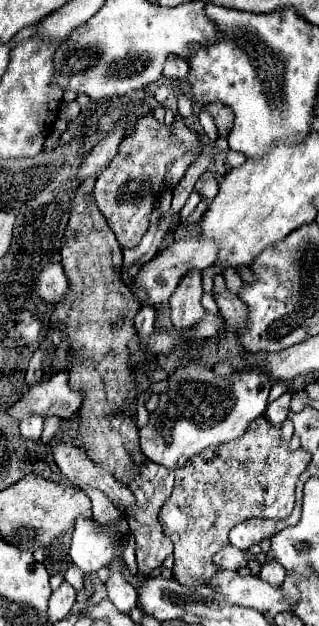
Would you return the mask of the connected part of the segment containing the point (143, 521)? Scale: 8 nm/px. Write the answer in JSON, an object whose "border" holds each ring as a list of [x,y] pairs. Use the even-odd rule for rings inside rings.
{"border":[[[146,461],[144,467],[140,467],[140,477],[134,479],[132,483],[128,483],[128,487],[132,489],[136,501],[138,501],[138,509],[134,513],[134,517],[128,517],[130,523],[130,531],[136,537],[136,559],[138,559],[138,571],[142,575],[152,573],[156,567],[162,565],[162,561],[172,553],[172,541],[162,533],[162,525],[158,521],[158,511],[160,507],[168,501],[172,487],[174,487],[174,471]]]}

